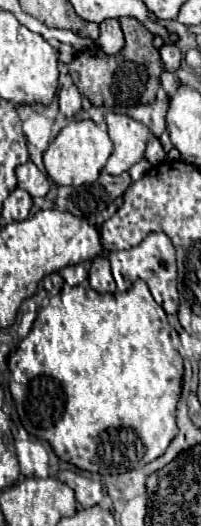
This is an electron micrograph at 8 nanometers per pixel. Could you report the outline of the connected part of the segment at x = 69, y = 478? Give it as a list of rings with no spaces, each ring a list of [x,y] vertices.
[[[61,470],[61,472],[57,474],[57,478],[59,478],[61,482],[65,482],[65,484],[75,492],[77,502],[79,502],[83,508],[97,506],[97,504],[103,500],[103,496],[105,496],[103,484],[97,482],[97,480],[85,478],[85,476],[75,474],[75,472],[69,472],[69,470]]]

